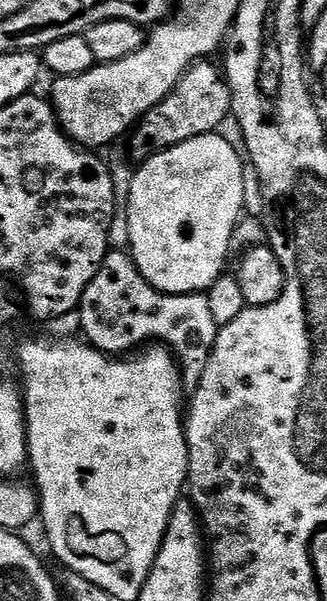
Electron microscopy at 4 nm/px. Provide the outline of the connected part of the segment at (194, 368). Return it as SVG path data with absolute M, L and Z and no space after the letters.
M112 250L104 257L98 276L90 280L82 296L79 314L83 341L101 354L124 356L149 344L163 344L174 355L183 385L188 388L200 383L218 337L207 293L163 294L155 290L141 276L131 253L122 250Z

